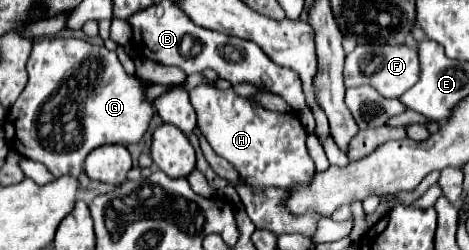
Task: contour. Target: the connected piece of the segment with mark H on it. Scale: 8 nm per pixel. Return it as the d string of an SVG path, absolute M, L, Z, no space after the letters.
M200 85L190 91L190 103L198 115L198 129L208 139L210 147L228 159L240 177L254 187L280 187L304 185L314 175L314 161L306 151L306 131L292 113L274 113L260 107L246 97L236 95L232 89L216 89Z

